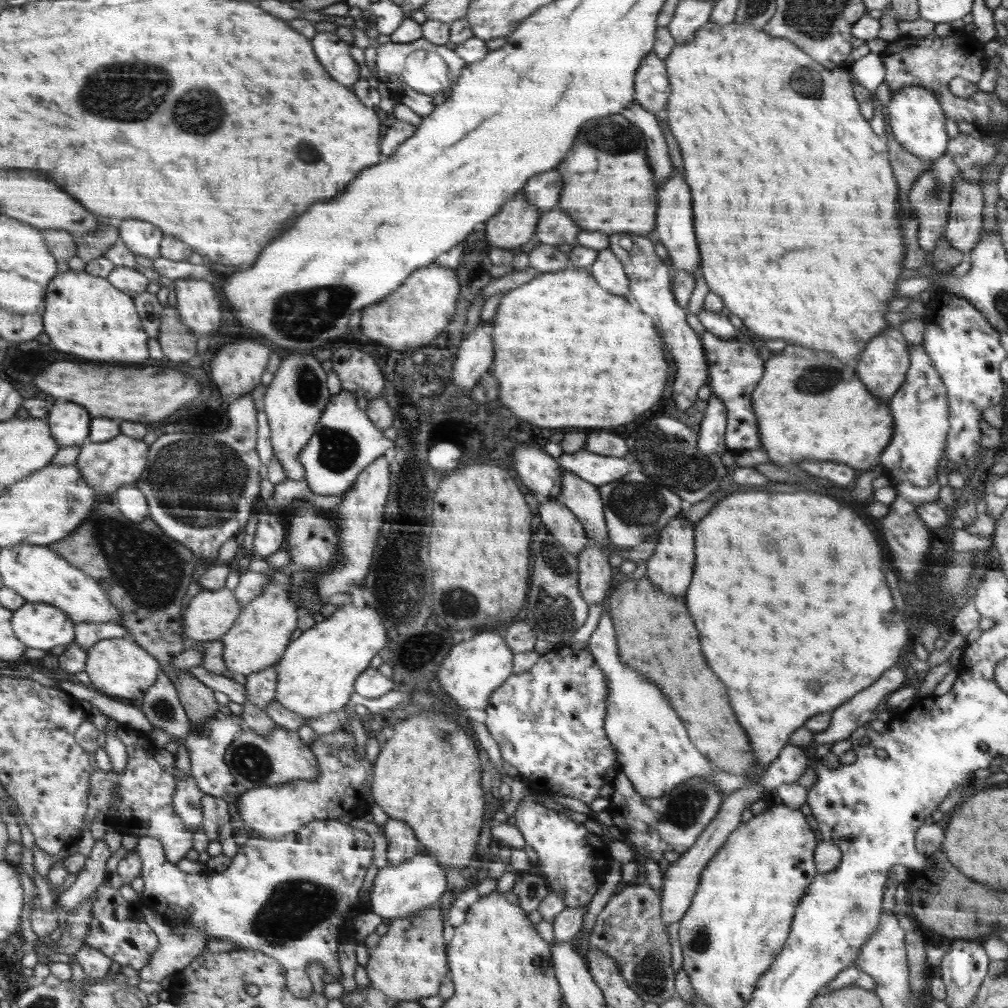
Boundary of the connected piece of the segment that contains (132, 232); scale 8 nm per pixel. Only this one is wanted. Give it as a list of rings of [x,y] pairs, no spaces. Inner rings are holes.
[[[132,219],[119,223],[120,237],[126,246],[134,252],[150,259],[158,259],[163,255],[165,233],[162,228],[148,220]]]

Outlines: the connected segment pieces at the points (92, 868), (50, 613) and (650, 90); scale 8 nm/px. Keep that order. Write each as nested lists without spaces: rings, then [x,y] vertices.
[[[98,840],[88,857],[86,868],[78,874],[76,882],[57,899],[60,900],[60,908],[65,914],[76,911],[104,885],[110,875],[108,860],[112,857],[112,848],[108,846],[108,840]]]
[[[26,603],[15,611],[13,627],[30,648],[51,651],[77,638],[76,621],[64,609],[50,603]]]
[[[654,51],[648,52],[635,74],[634,102],[642,105],[653,115],[665,112],[670,97],[670,81],[665,61],[660,59]]]

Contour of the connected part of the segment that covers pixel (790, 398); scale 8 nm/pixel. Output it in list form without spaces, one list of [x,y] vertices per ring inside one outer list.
[[[789,344],[784,350],[773,354],[768,359],[768,372],[764,372],[764,380],[760,379],[760,388],[756,388],[756,416],[760,416],[760,428],[764,428],[764,450],[770,454],[770,460],[778,466],[802,460],[802,458],[814,458],[814,460],[838,460],[844,462],[858,471],[867,471],[874,468],[876,464],[882,463],[882,454],[888,444],[894,438],[895,434],[895,417],[891,412],[890,405],[876,397],[870,389],[862,382],[862,378],[856,372],[855,365],[850,363],[842,364],[836,355],[828,351],[820,351],[812,348],[799,346],[798,344]]]

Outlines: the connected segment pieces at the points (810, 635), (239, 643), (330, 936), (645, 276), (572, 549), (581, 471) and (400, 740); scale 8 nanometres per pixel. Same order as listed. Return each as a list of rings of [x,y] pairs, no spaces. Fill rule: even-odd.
[[[738,492],[728,498],[722,498],[704,518],[695,524],[695,564],[696,580],[692,580],[692,588],[688,588],[688,596],[686,596],[688,608],[692,608],[692,616],[696,616],[696,628],[700,628],[700,640],[704,640],[704,652],[708,652],[708,664],[712,664],[712,668],[716,668],[716,676],[720,676],[720,680],[724,680],[724,684],[728,684],[728,692],[732,692],[732,708],[736,708],[736,716],[740,716],[740,725],[750,738],[750,746],[758,760],[755,760],[755,767],[752,768],[752,771],[744,776],[750,778],[752,783],[748,783],[747,786],[725,796],[722,810],[715,816],[715,821],[699,837],[698,842],[690,851],[681,853],[677,861],[669,864],[663,880],[660,912],[666,927],[672,922],[679,921],[687,914],[707,864],[718,854],[720,847],[727,842],[731,833],[742,824],[742,812],[756,800],[762,799],[762,796],[768,792],[766,787],[758,781],[758,778],[774,760],[778,759],[780,752],[790,742],[792,734],[803,727],[810,716],[820,714],[820,712],[828,712],[828,710],[835,711],[834,708],[838,708],[840,704],[843,706],[848,703],[854,694],[859,695],[860,690],[875,684],[884,672],[896,664],[896,660],[906,644],[906,636],[908,636],[904,620],[896,612],[896,606],[892,602],[890,588],[886,586],[886,578],[882,572],[882,552],[880,552],[876,538],[868,530],[866,522],[854,510],[840,506],[830,496],[810,494],[810,492],[792,492],[792,494],[790,492],[782,492],[782,494]],[[812,678],[814,678],[814,682],[810,682],[810,684],[802,682],[802,680],[812,680]],[[816,680],[822,680],[822,688],[820,688],[820,682],[816,682]],[[806,684],[808,684],[808,688],[814,688],[814,690],[820,688],[820,690],[810,692],[806,688]]]
[[[276,580],[264,585],[260,595],[243,607],[243,612],[236,619],[236,626],[222,639],[226,643],[226,660],[233,673],[244,676],[256,674],[266,667],[278,663],[290,644],[292,632],[298,628],[296,603],[286,586]]]
[[[333,818],[314,820],[300,831],[289,833],[277,840],[248,835],[248,842],[238,851],[230,866],[230,874],[192,874],[180,870],[168,859],[162,840],[156,836],[140,838],[136,849],[142,856],[146,888],[143,892],[146,903],[158,911],[164,921],[176,932],[202,929],[212,938],[231,940],[236,948],[254,949],[275,957],[286,970],[286,987],[297,998],[308,998],[312,994],[312,982],[306,972],[307,964],[320,961],[328,968],[329,976],[340,976],[336,958],[342,940],[352,938],[352,920],[358,914],[371,911],[369,905],[360,900],[362,880],[372,862],[372,837],[364,830],[342,824]]]
[[[617,233],[609,236],[610,245],[608,248],[620,259],[626,277],[630,282],[629,298],[636,301],[645,313],[659,324],[659,331],[664,337],[664,344],[668,352],[671,352],[672,363],[678,366],[678,374],[674,380],[674,402],[680,411],[688,410],[696,402],[698,388],[708,380],[710,366],[706,366],[700,340],[696,332],[686,324],[686,310],[682,310],[678,298],[672,294],[672,280],[668,264],[664,264],[656,252],[650,238],[644,235],[633,233]]]
[[[556,497],[540,503],[538,512],[548,532],[560,542],[564,550],[578,558],[580,551],[586,549],[587,535],[575,513]]]
[[[578,450],[572,454],[562,453],[557,458],[560,466],[595,484],[596,487],[608,484],[630,471],[630,465],[623,458],[602,456],[596,453]]]
[[[420,710],[418,714],[406,716],[401,723],[395,725],[392,729],[388,729],[389,737],[386,745],[381,747],[380,754],[376,758],[375,769],[371,773],[371,789],[375,804],[378,804],[389,817],[394,820],[402,820],[406,822],[413,830],[414,835],[418,839],[423,852],[436,857],[444,869],[462,869],[464,865],[472,859],[472,853],[478,843],[479,835],[483,826],[484,806],[484,789],[480,784],[482,778],[482,764],[480,764],[480,756],[478,756],[478,748],[476,748],[476,740],[472,740],[454,720],[450,720],[446,714],[442,714],[440,710]]]

